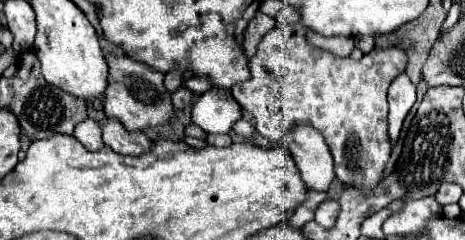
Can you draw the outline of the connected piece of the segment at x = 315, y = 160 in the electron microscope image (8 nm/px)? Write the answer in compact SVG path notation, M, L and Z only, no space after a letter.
M298 124L298 128L290 128L286 134L286 144L306 186L310 190L326 192L334 180L334 164L322 134L316 128L310 128L310 124Z

